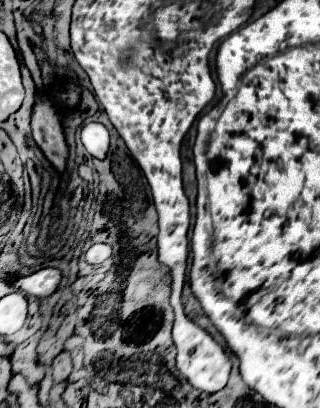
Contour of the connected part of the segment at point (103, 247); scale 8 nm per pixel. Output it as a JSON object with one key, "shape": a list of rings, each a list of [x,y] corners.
{"shape":[[[93,244],[87,252],[85,252],[85,260],[89,264],[101,264],[103,260],[107,260],[111,256],[111,246],[109,244]]]}

